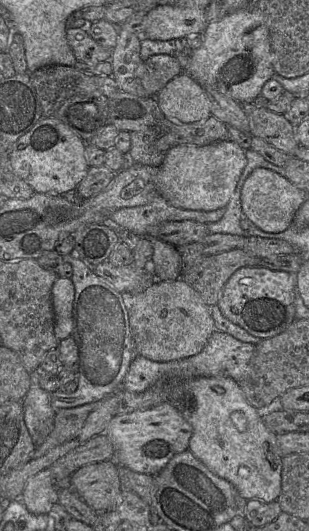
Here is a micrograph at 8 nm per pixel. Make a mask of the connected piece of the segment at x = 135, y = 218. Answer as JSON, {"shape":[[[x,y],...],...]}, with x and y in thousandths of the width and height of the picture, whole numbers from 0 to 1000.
{"shape":[[[511,369],[472,386],[379,394],[356,411],[450,444],[476,444],[479,429],[528,418],[625,414],[676,422],[712,414],[728,397],[728,390],[686,397],[589,394]]]}

